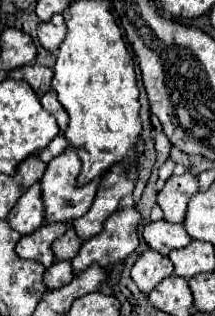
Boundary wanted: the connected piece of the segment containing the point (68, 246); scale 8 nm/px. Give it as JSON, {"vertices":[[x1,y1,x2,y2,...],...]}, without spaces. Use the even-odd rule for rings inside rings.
{"vertices":[[69,227,69,231,57,239,57,243,53,243,53,253,57,259,73,259,79,253,81,247,81,239,79,235]]}

